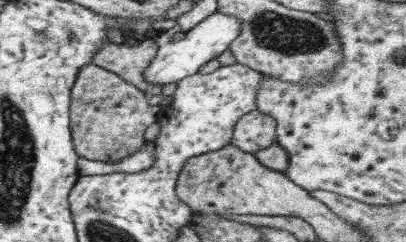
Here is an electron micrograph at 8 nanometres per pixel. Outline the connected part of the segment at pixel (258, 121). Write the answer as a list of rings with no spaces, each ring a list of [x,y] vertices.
[[[258,109],[238,122],[231,143],[247,153],[257,154],[277,143],[278,122]]]

